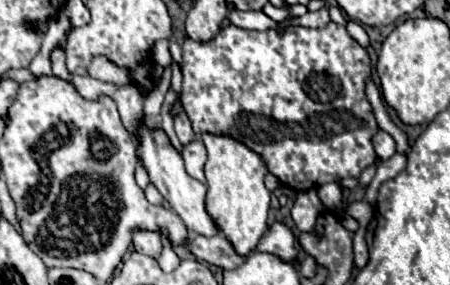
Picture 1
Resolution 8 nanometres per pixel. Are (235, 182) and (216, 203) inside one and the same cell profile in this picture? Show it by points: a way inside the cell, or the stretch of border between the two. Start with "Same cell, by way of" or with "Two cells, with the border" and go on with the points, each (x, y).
Same cell, by way of (222, 186)

